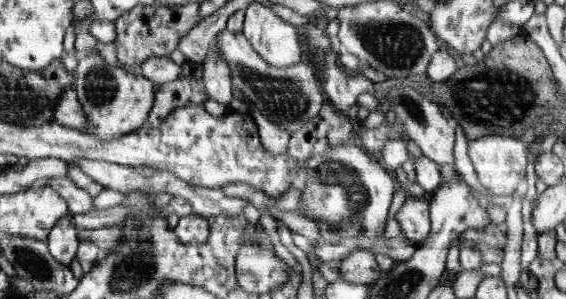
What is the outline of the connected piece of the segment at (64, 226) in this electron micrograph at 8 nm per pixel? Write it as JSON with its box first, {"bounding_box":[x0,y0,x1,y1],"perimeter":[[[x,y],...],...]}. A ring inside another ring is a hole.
{"bounding_box":[46,214,80,267],"perimeter":[[[67,214],[56,223],[48,235],[46,244],[49,253],[65,267],[69,267],[76,257],[80,244],[78,233],[73,221],[71,221],[71,214]]]}

